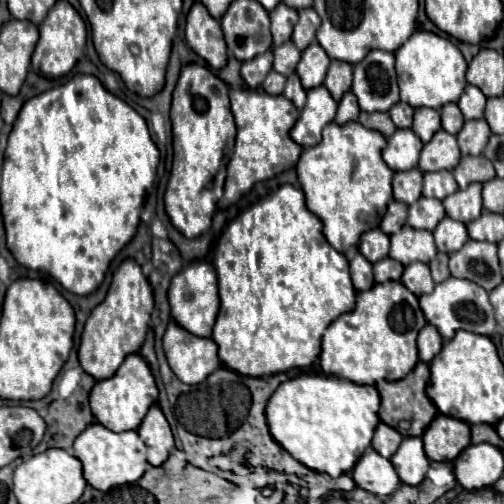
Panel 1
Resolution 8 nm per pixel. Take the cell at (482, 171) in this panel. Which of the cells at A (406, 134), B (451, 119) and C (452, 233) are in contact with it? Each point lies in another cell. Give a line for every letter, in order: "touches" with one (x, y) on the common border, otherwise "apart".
A: apart
B: apart
C: apart

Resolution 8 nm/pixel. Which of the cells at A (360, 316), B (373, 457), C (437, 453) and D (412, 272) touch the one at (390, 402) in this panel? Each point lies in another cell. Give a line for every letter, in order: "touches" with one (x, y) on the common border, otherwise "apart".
A: touches (400, 378)
B: apart
C: touches (429, 423)
D: apart

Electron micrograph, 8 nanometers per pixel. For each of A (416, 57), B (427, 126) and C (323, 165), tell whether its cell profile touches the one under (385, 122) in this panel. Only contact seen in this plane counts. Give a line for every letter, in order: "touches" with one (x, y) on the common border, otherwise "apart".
A: apart
B: apart
C: touches (372, 129)

